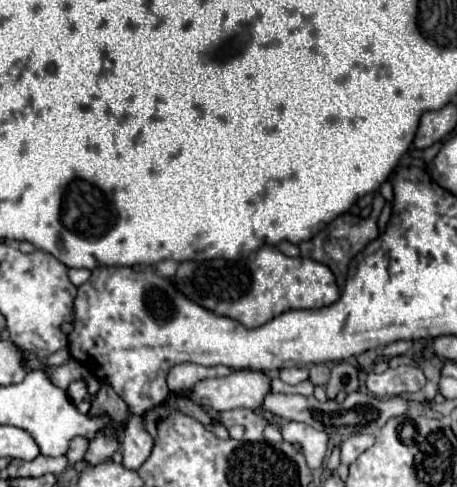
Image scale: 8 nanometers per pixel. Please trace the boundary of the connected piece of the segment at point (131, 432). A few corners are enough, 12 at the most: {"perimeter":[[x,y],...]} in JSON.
{"perimeter":[[142,416],[122,434],[122,466],[138,470],[152,452]]}

